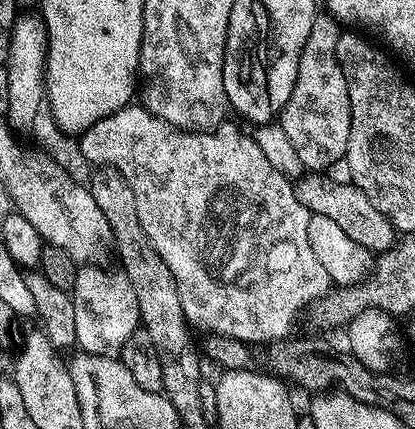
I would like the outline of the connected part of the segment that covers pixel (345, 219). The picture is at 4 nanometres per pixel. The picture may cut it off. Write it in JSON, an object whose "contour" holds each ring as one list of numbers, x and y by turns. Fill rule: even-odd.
{"contour":[[307,172,294,183,295,195,309,213,317,216,325,216,326,219,333,220,345,232,351,240,355,240,370,252,382,252,394,246,397,241,397,231,373,204,365,192,361,192,350,181,338,182,335,178,327,178,323,172]]}

